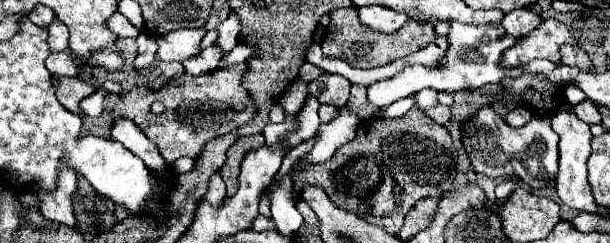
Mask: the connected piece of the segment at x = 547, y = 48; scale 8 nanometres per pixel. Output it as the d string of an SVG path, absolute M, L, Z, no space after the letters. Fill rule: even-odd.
M558 19L542 21L538 25L538 29L534 29L530 35L518 39L518 43L504 53L502 65L518 67L518 65L524 65L536 57L550 59L550 61L558 63L560 61L558 47L564 43L576 43L572 39L570 31L566 29L566 25Z

